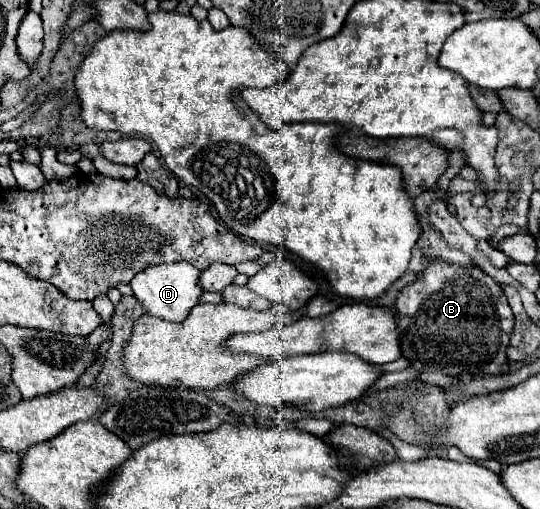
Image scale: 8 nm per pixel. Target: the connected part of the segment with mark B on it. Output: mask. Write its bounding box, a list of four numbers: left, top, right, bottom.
[396,257,514,375]

